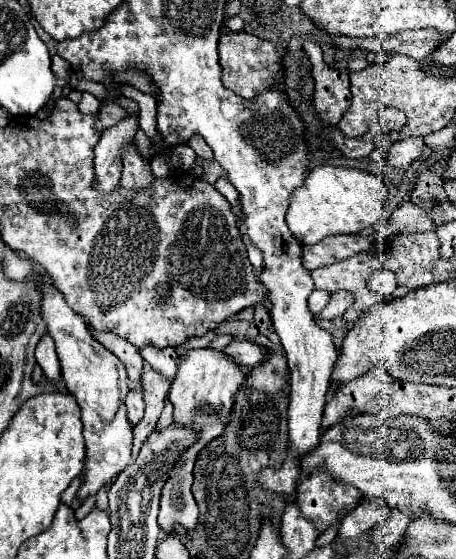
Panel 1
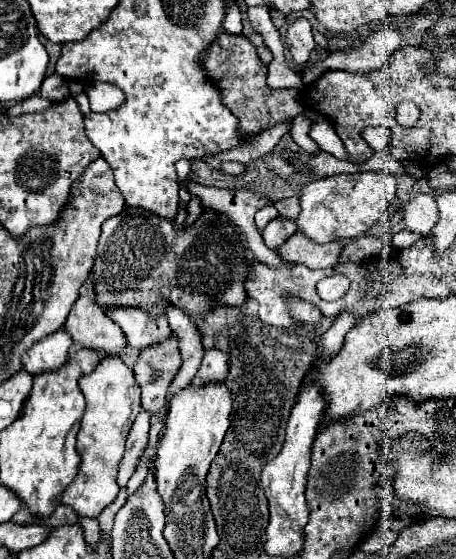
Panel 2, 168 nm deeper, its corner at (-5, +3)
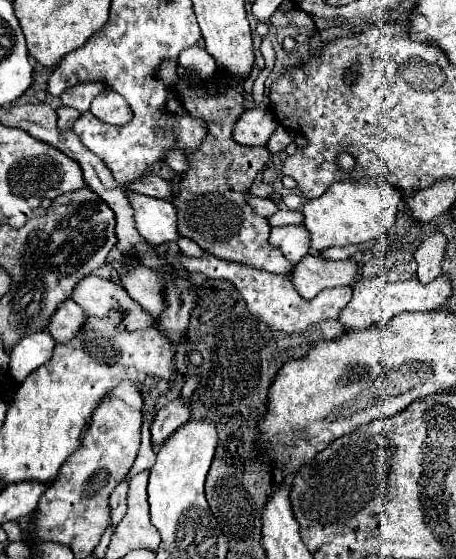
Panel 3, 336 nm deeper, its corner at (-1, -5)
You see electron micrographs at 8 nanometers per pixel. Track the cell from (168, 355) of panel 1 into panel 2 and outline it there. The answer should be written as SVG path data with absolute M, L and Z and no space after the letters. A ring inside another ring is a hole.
M113 307L113 309L105 309L105 313L123 329L129 341L129 348L120 358L131 369L141 349L157 345L159 341L167 341L167 337L171 337L167 317L159 317L157 321L151 321L147 311L133 307Z

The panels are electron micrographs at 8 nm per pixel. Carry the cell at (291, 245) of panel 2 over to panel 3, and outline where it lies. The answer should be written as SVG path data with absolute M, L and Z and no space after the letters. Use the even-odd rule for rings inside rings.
M221 71L207 83L191 79L177 81L177 87L187 93L183 107L191 117L203 117L203 121L207 121L207 137L195 153L187 153L189 167L181 173L177 191L173 191L171 203L177 211L177 233L179 237L193 239L201 249L219 259L245 263L277 275L289 275L293 265L267 241L271 233L269 221L255 215L245 199L255 175L269 161L271 153L267 147L243 147L231 139L233 125L243 113L243 87L233 81L225 87L225 81L229 79Z

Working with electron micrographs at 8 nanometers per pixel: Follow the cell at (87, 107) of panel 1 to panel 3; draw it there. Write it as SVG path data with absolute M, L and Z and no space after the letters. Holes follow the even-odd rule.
M79 83L79 85L71 87L71 89L67 89L61 95L61 101L63 101L63 105L75 107L77 111L85 113L85 111L89 111L91 101L99 93L103 93L103 89L107 89L107 85L103 85L103 83Z

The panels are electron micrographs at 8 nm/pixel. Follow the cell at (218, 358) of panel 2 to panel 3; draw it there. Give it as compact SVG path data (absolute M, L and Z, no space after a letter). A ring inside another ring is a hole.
M173 399L169 405L165 405L157 413L157 417L151 425L151 443L153 443L155 451L167 441L167 437L171 437L171 433L175 429L179 429L181 425L185 425L189 421L187 413L189 413L189 403L185 403L181 399Z

